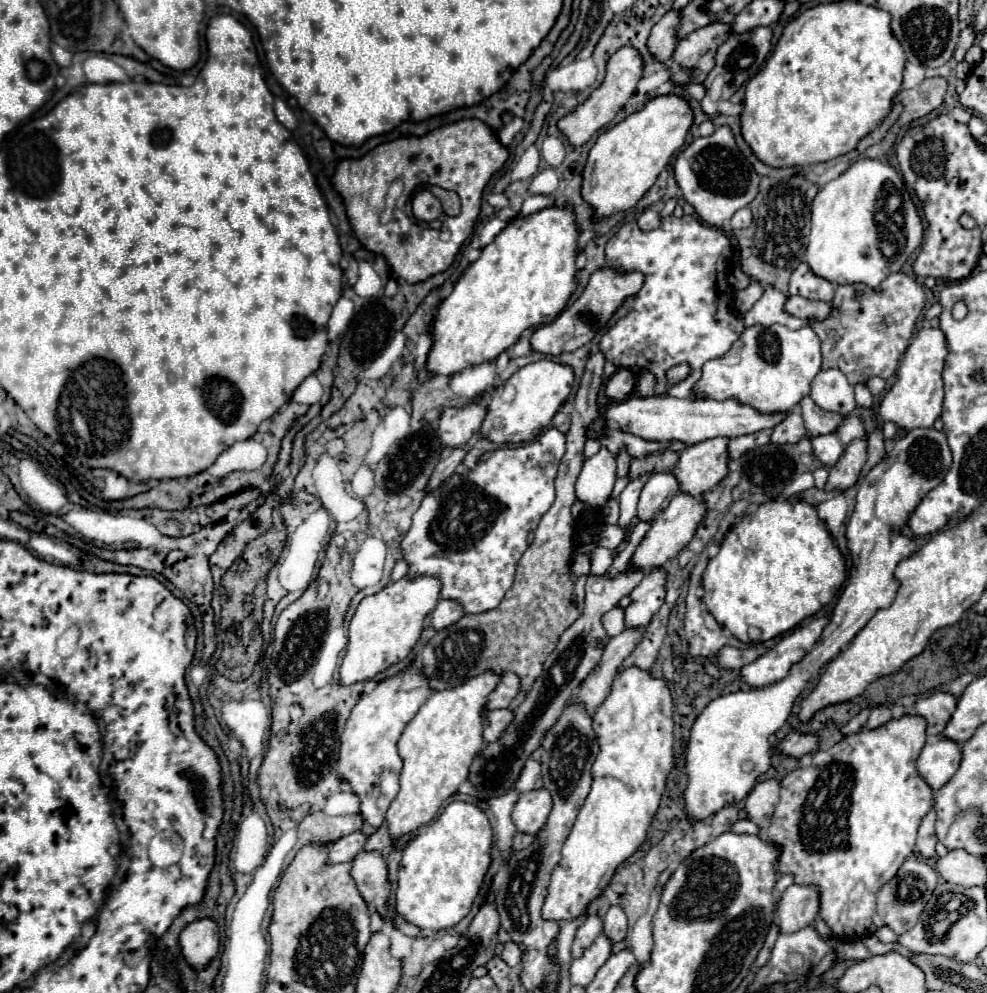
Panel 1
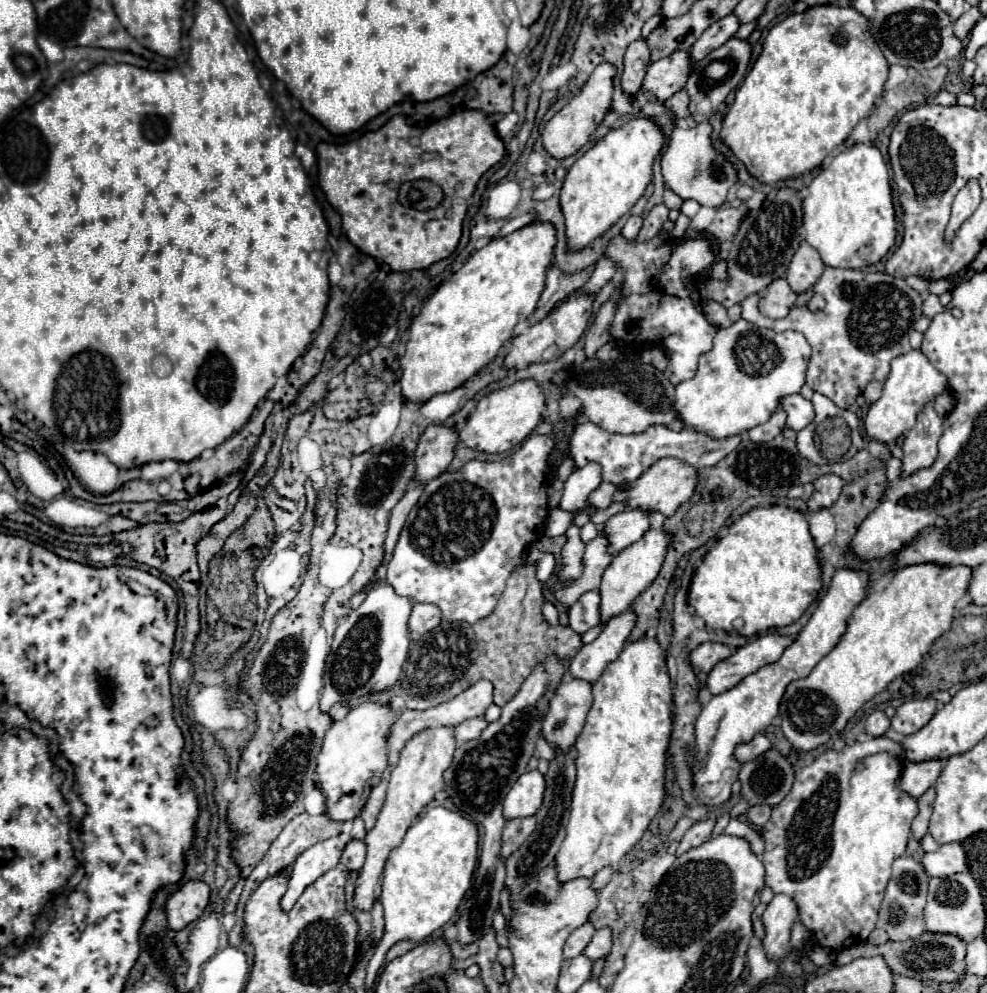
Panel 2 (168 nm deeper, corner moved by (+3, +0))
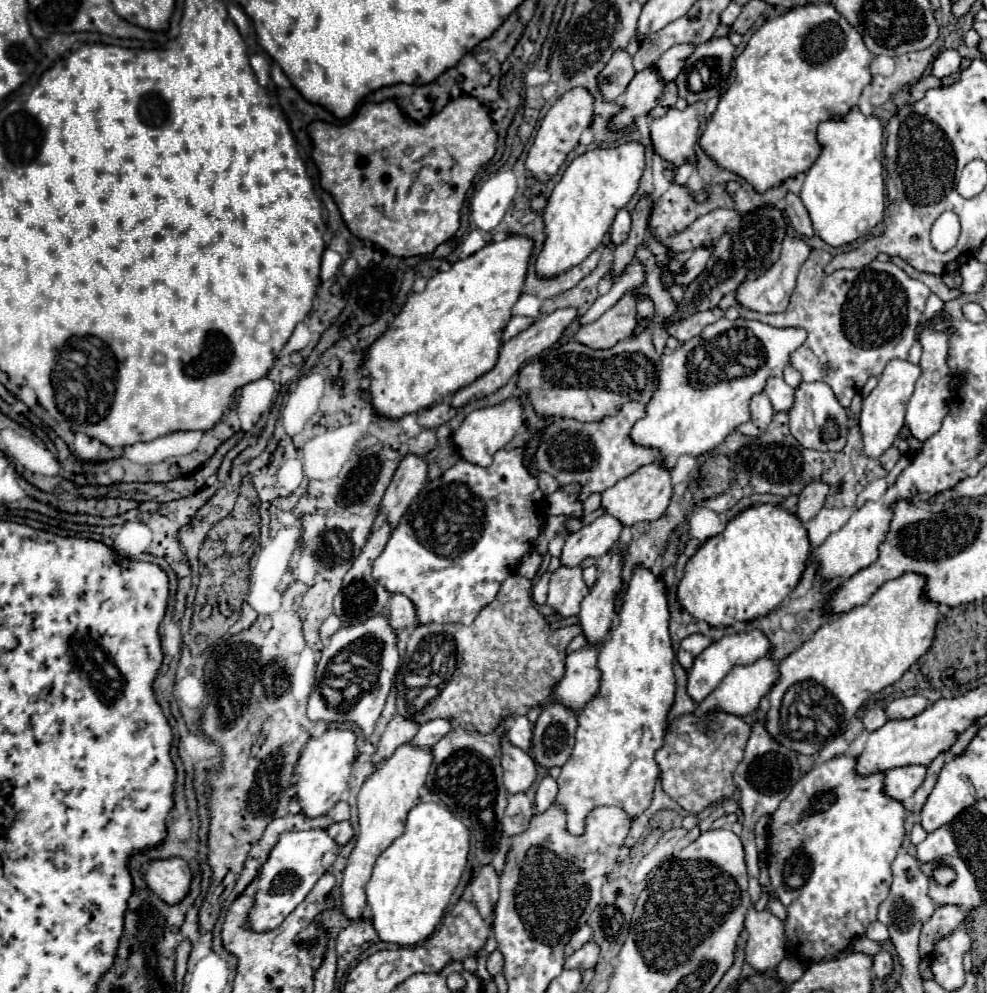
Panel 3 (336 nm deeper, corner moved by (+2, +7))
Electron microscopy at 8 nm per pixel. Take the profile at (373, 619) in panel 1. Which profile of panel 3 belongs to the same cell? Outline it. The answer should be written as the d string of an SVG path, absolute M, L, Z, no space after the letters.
M386 614L372 616L370 620L342 626L338 632L334 632L326 646L322 648L322 658L318 662L318 680L324 678L342 678L346 684L356 684L360 688L358 698L354 704L342 700L336 704L330 704L324 696L324 690L320 686L314 688L310 700L308 700L308 718L310 720L326 720L326 722L352 722L362 728L364 736L372 734L374 722L378 720L386 696L394 684L394 676L400 664L398 656L398 638L394 630L390 628L390 622L386 620Z

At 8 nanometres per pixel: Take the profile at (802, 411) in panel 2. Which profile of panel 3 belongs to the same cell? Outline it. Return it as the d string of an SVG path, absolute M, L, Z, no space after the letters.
M770 378L764 394L768 394L776 412L788 412L794 406L794 388L790 388L784 378Z

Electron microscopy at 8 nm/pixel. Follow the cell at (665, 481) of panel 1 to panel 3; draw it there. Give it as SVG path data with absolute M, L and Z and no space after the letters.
M602 514L596 518L590 526L580 528L578 532L570 534L566 538L566 544L562 548L562 566L578 566L584 558L592 556L598 558L606 552L610 552L620 538L620 532L624 530L624 524L618 524L614 516Z

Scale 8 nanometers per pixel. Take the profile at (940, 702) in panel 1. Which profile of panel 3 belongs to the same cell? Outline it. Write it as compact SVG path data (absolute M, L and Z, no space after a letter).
M912 694L912 696L902 696L892 700L886 706L886 716L888 720L904 720L904 718L914 718L920 712L924 712L928 706L928 700L920 694Z

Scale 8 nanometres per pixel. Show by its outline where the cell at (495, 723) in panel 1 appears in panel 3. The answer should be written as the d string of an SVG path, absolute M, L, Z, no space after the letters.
M430 720L426 724L422 724L420 732L412 738L412 744L416 746L434 746L442 736L446 736L448 732L454 730L454 720Z

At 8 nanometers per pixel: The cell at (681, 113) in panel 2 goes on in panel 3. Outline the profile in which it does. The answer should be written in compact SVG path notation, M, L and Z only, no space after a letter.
M672 80L672 82L668 82L666 84L666 88L664 88L664 92L662 92L662 98L660 98L660 102L658 102L658 106L650 112L652 116L664 116L674 104L676 104L676 100L678 100L678 88L676 88L676 82Z

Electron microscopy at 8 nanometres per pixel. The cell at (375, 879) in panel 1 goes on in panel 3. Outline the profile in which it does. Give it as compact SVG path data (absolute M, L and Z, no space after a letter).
M336 822L330 828L326 828L326 832L340 844L346 846L352 838L354 838L354 828L350 826L350 822Z

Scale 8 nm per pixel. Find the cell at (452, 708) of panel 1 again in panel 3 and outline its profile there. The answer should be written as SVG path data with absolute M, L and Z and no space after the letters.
M412 742L402 744L392 758L388 758L372 776L364 782L358 794L358 834L354 850L348 858L344 880L342 880L342 908L350 920L362 916L366 908L366 884L372 876L372 868L376 858L404 832L406 816L410 808L420 802L420 790L426 786L426 776L430 764L434 762L434 754L430 748L418 748Z

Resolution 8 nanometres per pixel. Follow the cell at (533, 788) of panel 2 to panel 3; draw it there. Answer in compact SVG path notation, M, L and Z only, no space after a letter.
M504 744L502 766L504 766L504 786L508 794L526 794L536 782L538 766L534 764L534 758L512 744Z

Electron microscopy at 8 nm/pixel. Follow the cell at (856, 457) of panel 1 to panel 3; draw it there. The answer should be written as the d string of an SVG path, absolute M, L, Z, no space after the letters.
M810 482L804 486L804 490L800 492L800 500L798 500L798 518L806 524L810 518L814 518L818 514L818 510L824 506L826 496L828 496L830 486L826 482Z

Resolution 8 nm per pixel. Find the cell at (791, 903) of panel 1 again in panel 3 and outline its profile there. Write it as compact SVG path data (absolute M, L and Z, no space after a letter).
M748 910L746 916L746 962L760 972L774 970L786 958L784 924L768 910Z

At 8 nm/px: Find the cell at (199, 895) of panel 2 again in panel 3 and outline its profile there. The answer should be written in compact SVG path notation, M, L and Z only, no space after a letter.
M168 858L152 862L144 874L144 880L152 892L158 892L166 904L176 906L190 894L192 872L182 858Z

